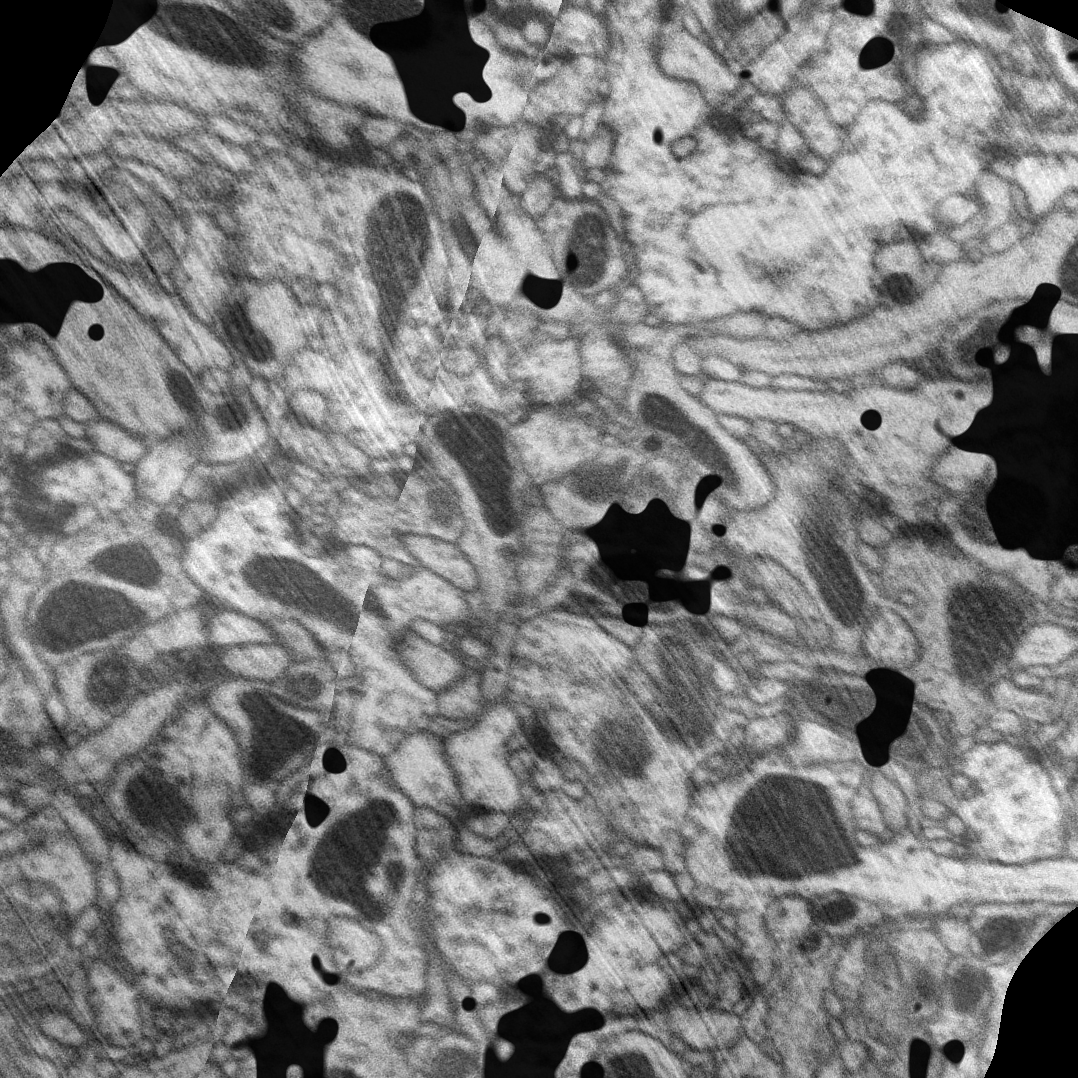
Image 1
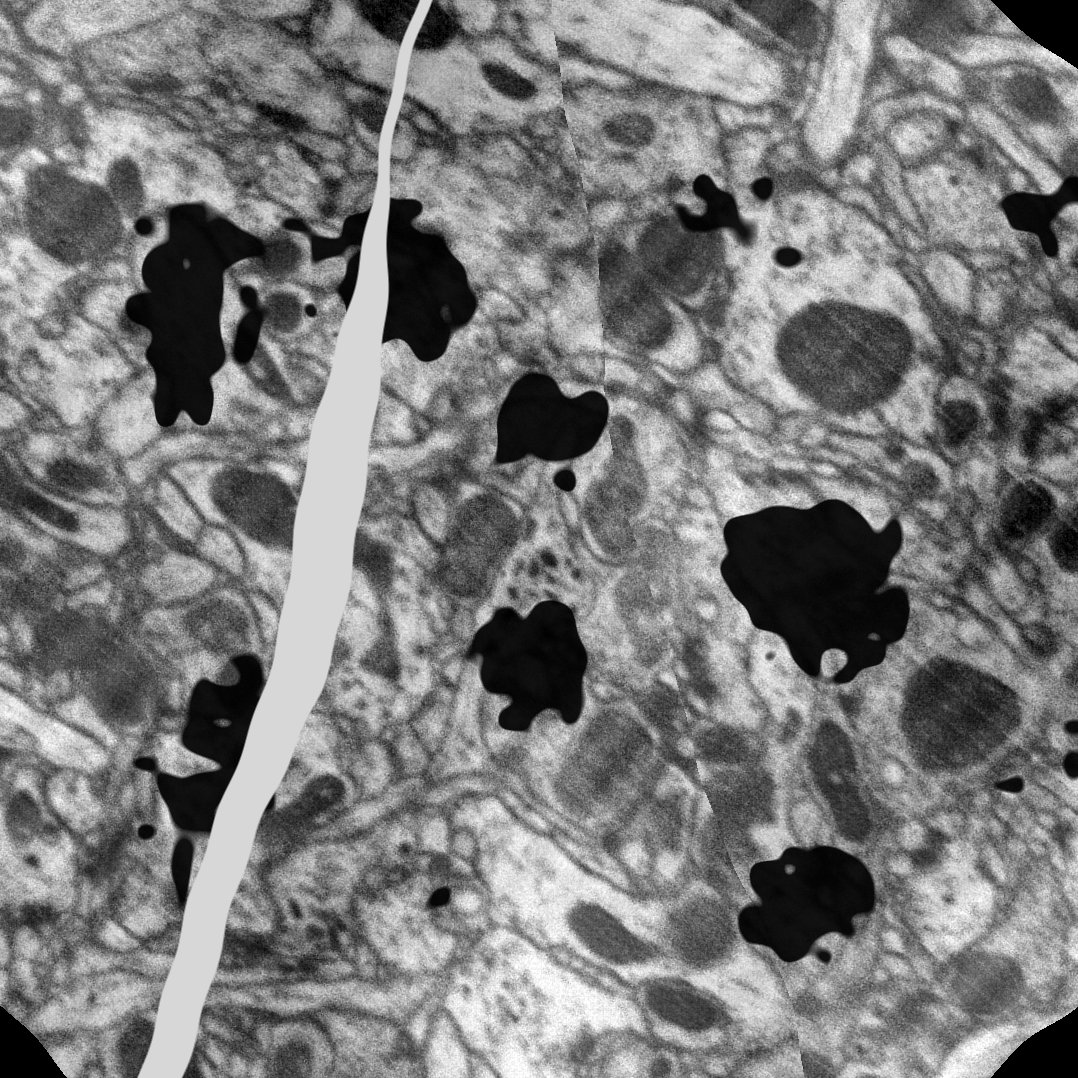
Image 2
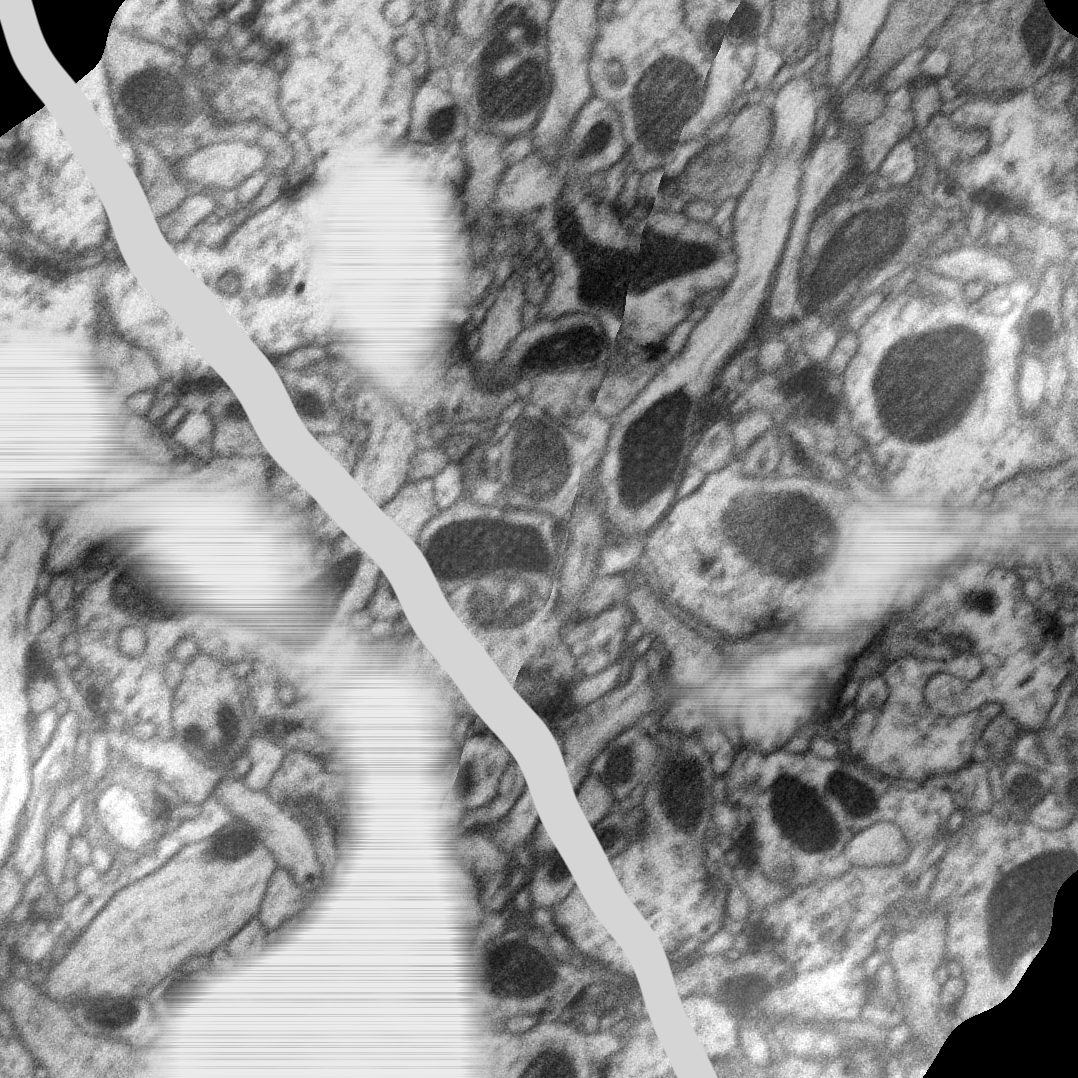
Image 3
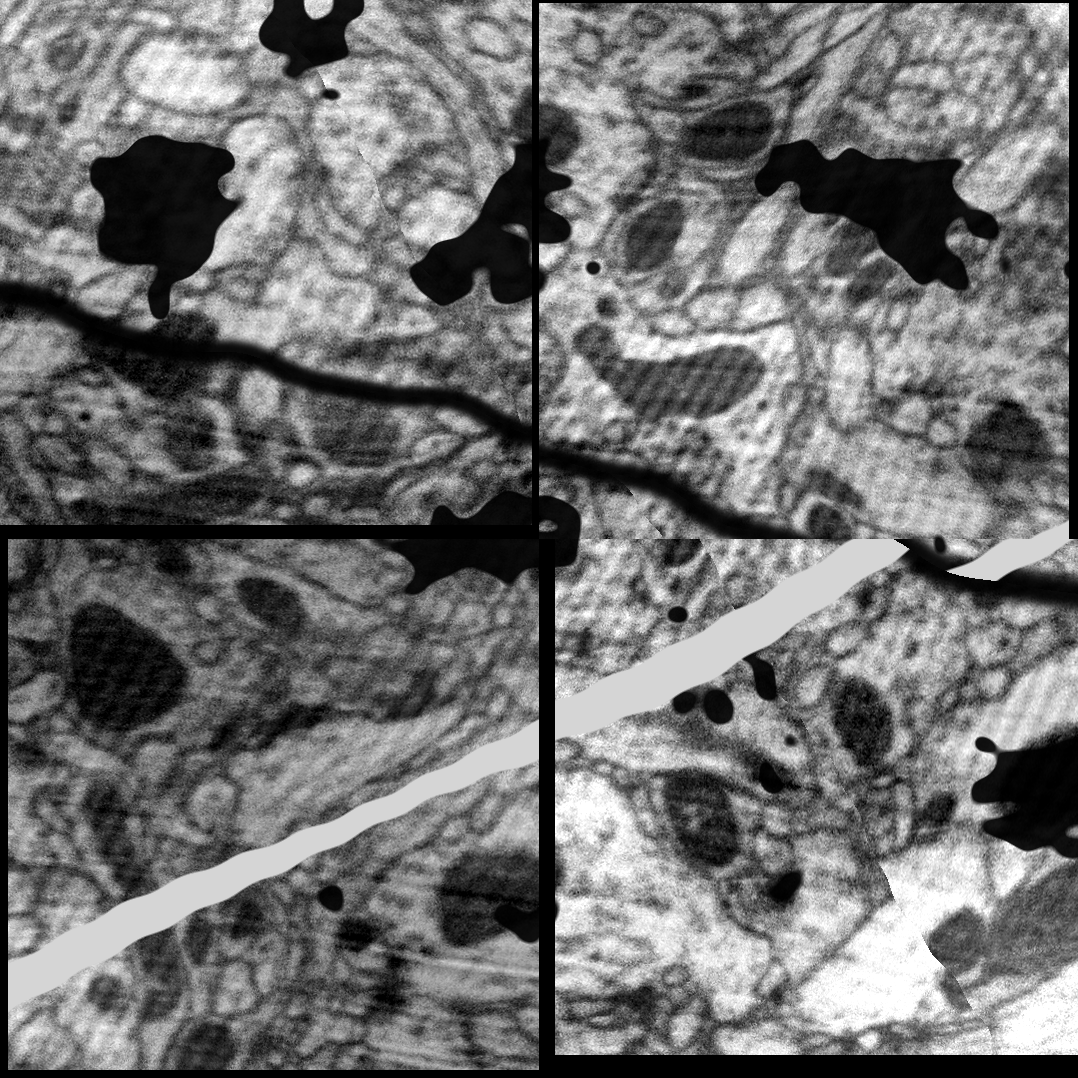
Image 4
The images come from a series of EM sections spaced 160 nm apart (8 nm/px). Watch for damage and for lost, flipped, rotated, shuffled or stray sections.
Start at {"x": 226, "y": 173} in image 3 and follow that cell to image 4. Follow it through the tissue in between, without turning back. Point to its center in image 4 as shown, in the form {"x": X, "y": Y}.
{"x": 495, "y": 1033}

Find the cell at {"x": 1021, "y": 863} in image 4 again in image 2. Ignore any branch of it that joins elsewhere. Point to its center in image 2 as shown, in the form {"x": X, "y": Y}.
{"x": 475, "y": 8}

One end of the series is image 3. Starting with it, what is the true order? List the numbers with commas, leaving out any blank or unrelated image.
3, 1, 4, 2

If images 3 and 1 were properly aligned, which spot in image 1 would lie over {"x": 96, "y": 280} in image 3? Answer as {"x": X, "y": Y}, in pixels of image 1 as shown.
{"x": 682, "y": 58}

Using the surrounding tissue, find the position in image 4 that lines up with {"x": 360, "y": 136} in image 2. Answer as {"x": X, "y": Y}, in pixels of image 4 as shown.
{"x": 991, "y": 623}

